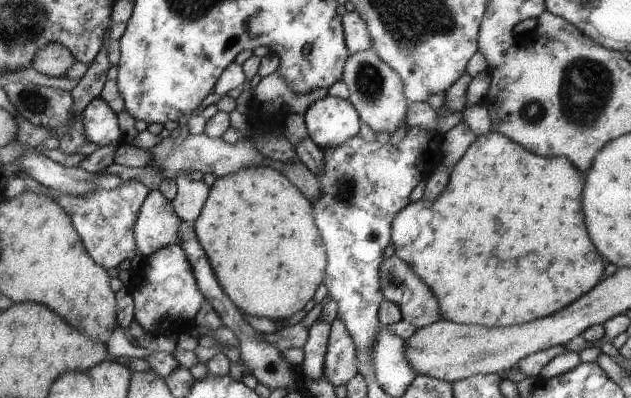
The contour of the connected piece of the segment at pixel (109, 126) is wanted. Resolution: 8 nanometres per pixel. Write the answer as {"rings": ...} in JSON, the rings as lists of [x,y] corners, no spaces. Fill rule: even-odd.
{"rings":[[[97,96],[83,111],[86,136],[90,142],[99,146],[121,145],[125,142],[124,129],[121,129],[118,113],[109,103]]]}

